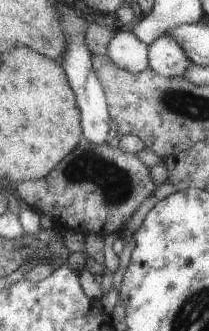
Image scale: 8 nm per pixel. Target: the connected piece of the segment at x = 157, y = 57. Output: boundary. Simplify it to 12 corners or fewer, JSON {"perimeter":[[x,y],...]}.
{"perimeter":[[168,33],[148,46],[148,66],[184,77],[192,61]]}

